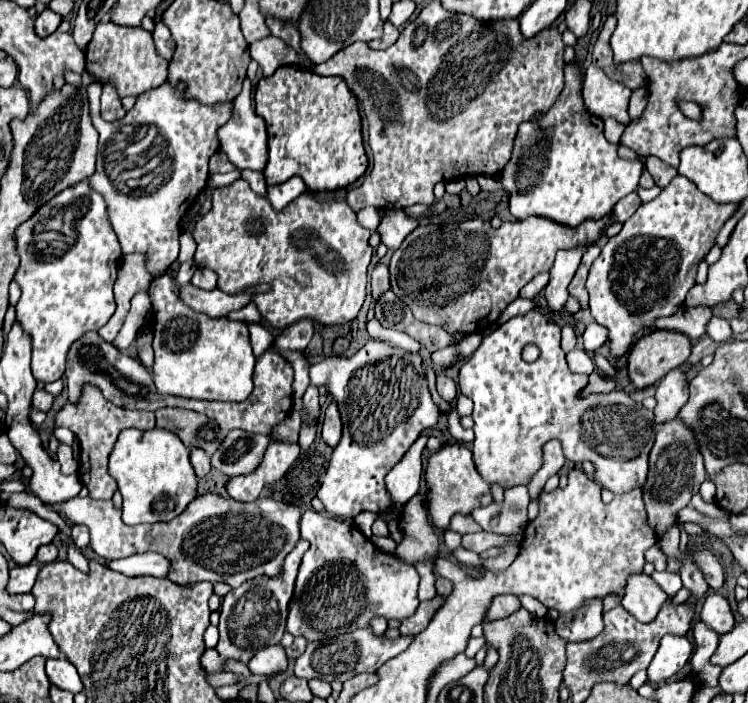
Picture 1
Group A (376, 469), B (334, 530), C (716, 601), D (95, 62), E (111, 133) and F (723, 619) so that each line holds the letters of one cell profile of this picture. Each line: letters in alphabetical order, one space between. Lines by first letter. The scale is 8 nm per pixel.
A
B
C F
D
E

